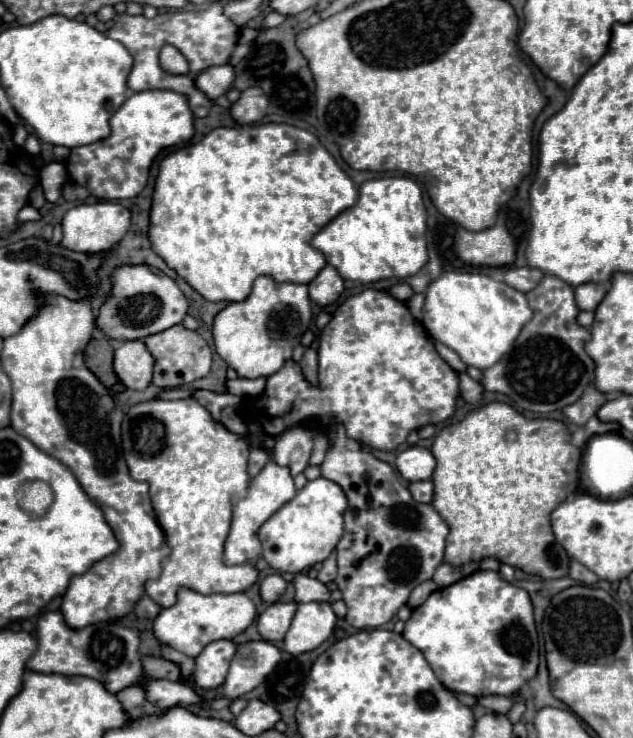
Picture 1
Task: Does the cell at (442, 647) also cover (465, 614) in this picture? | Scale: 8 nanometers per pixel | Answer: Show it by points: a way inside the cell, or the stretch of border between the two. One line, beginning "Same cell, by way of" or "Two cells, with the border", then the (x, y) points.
Same cell, by way of (437, 644), (451, 626)

